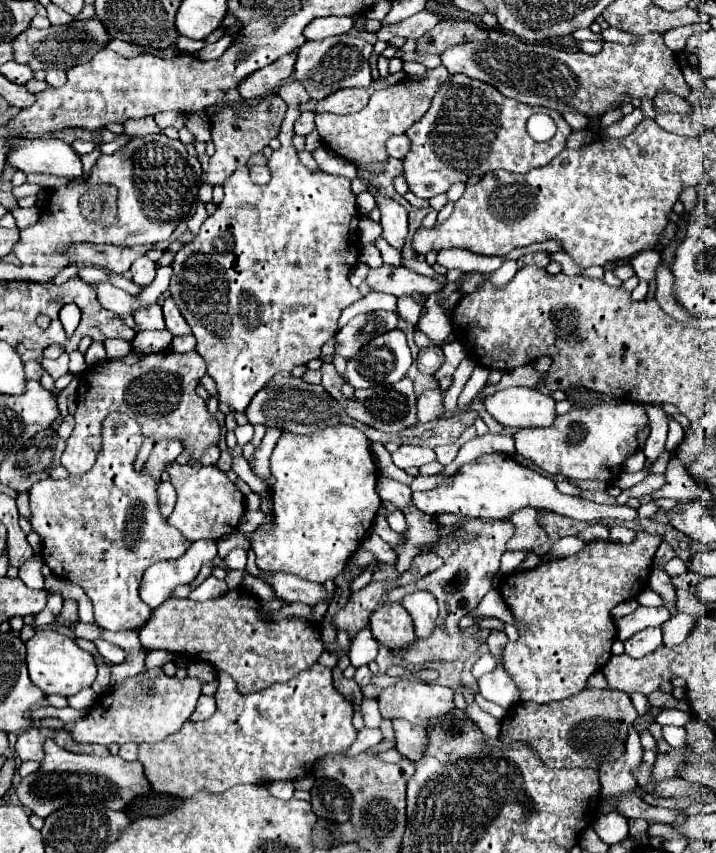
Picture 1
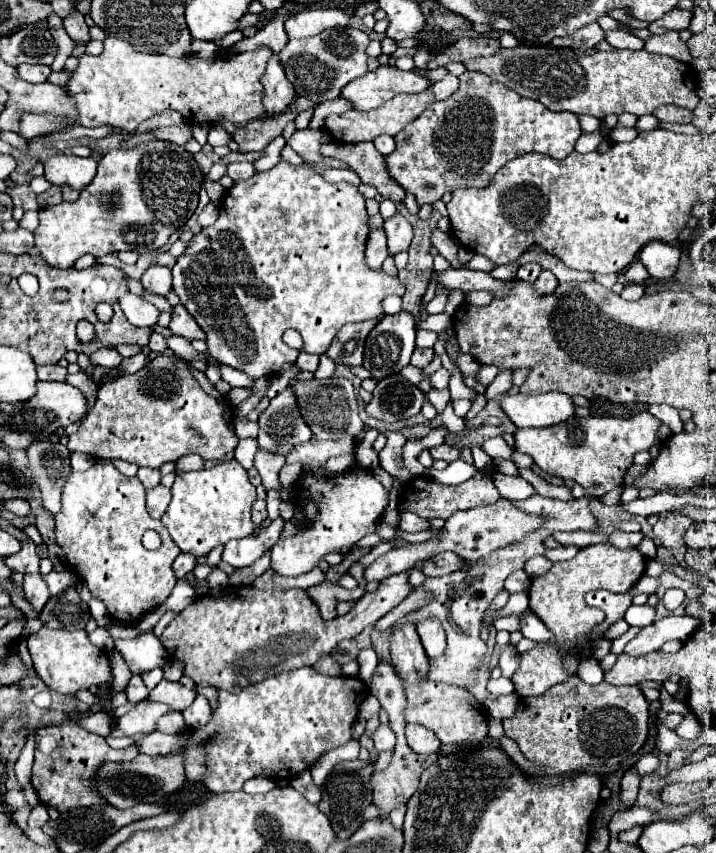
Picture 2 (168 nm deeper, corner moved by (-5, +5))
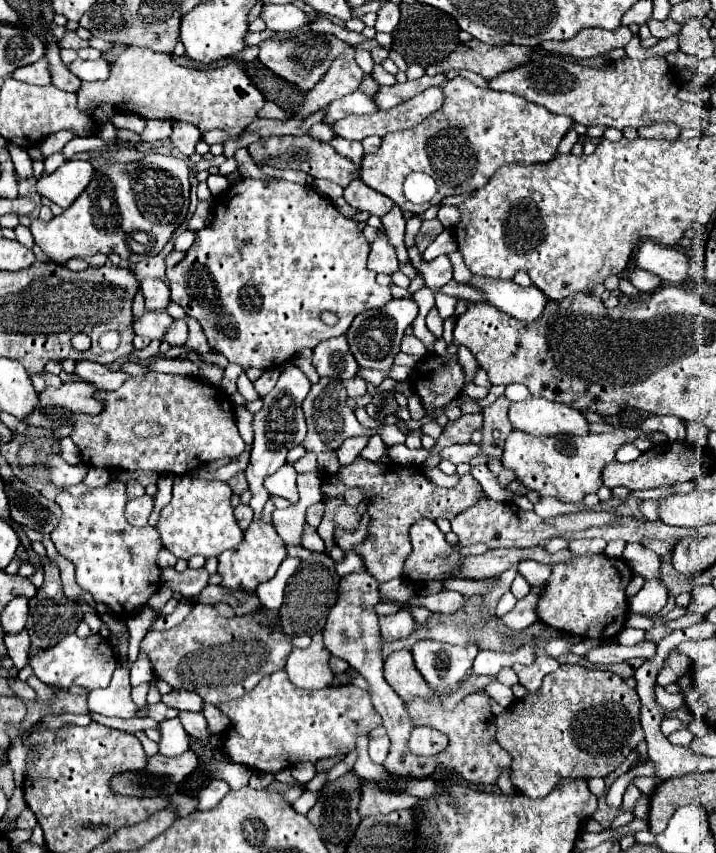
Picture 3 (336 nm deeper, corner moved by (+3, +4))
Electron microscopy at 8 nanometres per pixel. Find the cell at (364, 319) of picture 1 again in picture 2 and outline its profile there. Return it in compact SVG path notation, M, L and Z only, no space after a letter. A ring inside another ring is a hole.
M366 320L366 322L354 322L354 324L346 324L340 328L340 332L336 334L334 342L330 344L330 348L326 350L326 356L330 360L334 360L336 364L354 368L354 366L362 366L362 352L364 352L364 340L368 336L368 332L372 330L372 326L378 322L376 320Z

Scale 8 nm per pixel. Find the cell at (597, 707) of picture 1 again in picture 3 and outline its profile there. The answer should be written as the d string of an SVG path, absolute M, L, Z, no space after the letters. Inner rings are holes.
M560 665L558 671L544 677L536 693L528 693L496 717L496 741L512 755L512 785L524 795L544 797L564 779L606 777L644 741L640 699L616 673L590 671L580 665Z

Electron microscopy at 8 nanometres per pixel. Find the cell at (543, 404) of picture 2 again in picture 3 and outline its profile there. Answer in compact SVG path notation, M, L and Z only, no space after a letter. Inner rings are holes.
M528 397L524 401L512 401L508 417L514 429L526 431L536 437L588 433L588 421L584 419L584 415L558 401L534 397Z

